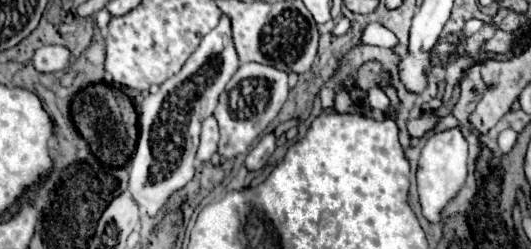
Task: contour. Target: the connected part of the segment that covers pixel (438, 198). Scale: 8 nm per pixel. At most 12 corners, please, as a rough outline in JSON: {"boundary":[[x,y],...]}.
{"boundary":[[459,128],[429,136],[417,166],[423,216],[467,182],[467,140]]}

